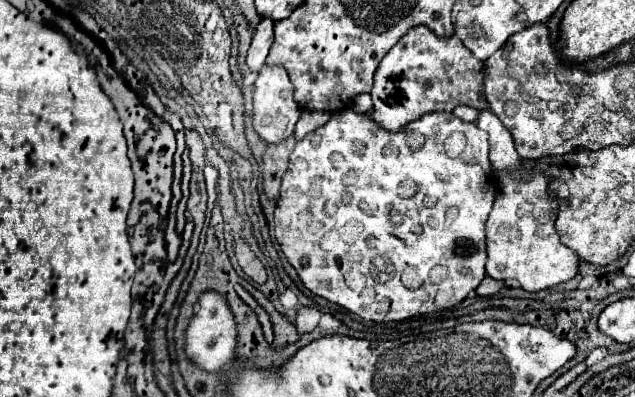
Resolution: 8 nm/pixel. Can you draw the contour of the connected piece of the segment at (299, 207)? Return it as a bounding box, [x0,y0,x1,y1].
[274,109,496,323]

